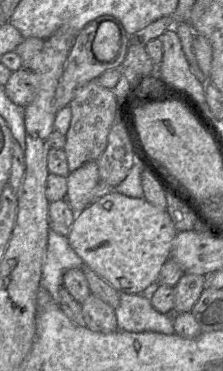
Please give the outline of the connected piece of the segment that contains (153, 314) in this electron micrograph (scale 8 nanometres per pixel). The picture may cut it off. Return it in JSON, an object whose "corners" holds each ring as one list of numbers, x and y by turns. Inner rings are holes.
{"corners":[[120,293,120,303,115,308,118,329,127,332,157,332,174,334,173,314,162,314,151,304,148,294]]}

